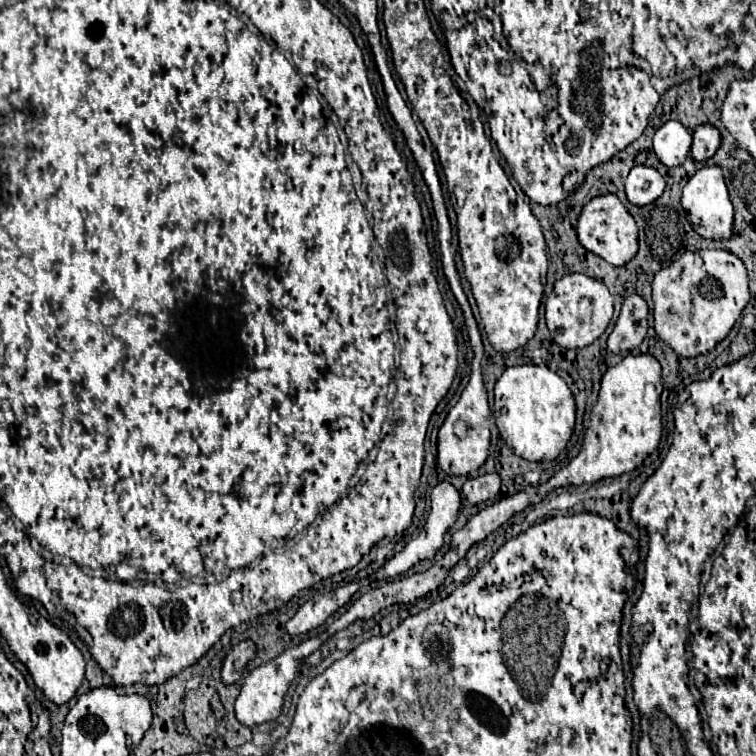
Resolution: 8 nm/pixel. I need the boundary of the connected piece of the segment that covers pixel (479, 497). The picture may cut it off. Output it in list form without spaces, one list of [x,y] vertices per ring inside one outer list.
[[[490,473],[490,475],[476,477],[476,479],[468,479],[462,487],[462,493],[466,495],[466,499],[470,503],[478,505],[478,503],[484,503],[484,501],[496,497],[498,491],[500,491],[500,485],[502,485],[500,475]]]

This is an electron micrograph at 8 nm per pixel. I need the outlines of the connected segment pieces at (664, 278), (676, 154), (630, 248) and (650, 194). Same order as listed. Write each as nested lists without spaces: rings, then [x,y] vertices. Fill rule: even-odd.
[[[700,249],[684,253],[652,279],[656,335],[682,357],[704,355],[730,333],[748,299],[748,273],[732,251]]]
[[[668,121],[654,133],[654,153],[668,165],[676,167],[690,155],[692,133],[680,121]]]
[[[612,193],[594,197],[582,207],[578,223],[576,223],[576,233],[578,233],[578,241],[588,251],[600,255],[602,259],[606,259],[612,265],[628,263],[638,251],[638,227],[634,223],[632,215],[622,205],[622,201]]]
[[[638,165],[630,171],[628,181],[624,181],[624,185],[628,191],[628,201],[642,207],[656,201],[662,195],[666,181],[654,167]]]

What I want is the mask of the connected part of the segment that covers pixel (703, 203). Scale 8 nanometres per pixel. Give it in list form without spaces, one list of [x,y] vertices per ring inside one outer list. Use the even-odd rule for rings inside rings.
[[[706,165],[688,179],[688,183],[682,189],[682,207],[688,213],[688,221],[692,223],[698,235],[710,239],[728,239],[732,235],[734,209],[728,197],[728,187],[720,165]]]

